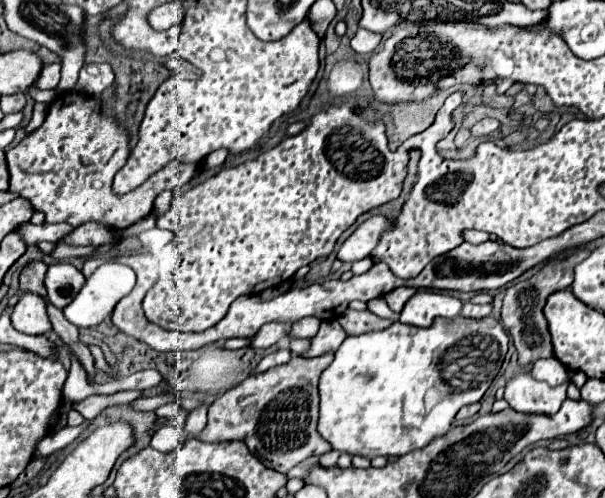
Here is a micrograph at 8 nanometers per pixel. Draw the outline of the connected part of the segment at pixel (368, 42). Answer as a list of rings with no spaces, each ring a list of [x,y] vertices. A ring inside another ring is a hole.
[[[359,28],[357,34],[355,34],[353,40],[351,40],[351,48],[353,48],[357,54],[373,54],[373,52],[377,50],[379,42],[381,42],[381,34]]]

